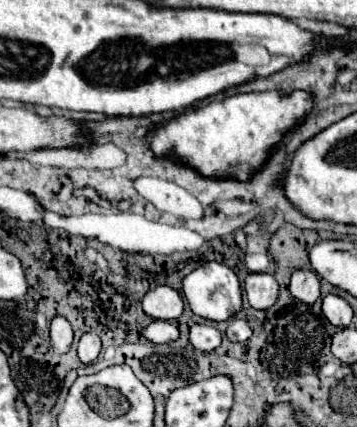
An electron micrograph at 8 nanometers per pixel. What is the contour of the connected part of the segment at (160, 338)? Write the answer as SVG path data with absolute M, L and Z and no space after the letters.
M151 321L143 335L153 343L171 343L179 337L179 327L173 321Z

